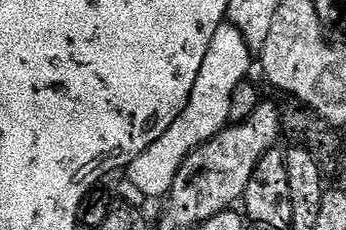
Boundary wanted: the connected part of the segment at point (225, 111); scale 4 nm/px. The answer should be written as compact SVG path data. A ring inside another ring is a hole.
M224 22L216 34L212 34L212 42L208 42L208 54L204 54L204 66L200 66L200 74L196 74L196 86L192 86L192 94L184 110L174 119L172 126L168 126L168 130L164 130L164 134L160 134L160 138L145 148L125 169L125 179L130 180L145 198L169 197L170 187L184 158L231 123L229 110L232 92L247 79L250 56L252 50L236 26Z

